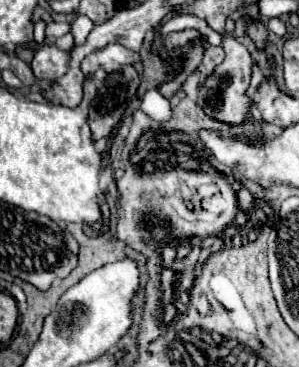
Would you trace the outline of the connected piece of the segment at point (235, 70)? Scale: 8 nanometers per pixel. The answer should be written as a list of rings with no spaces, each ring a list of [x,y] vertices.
[[[224,37],[224,53],[226,53],[224,61],[212,71],[212,75],[206,77],[206,81],[198,89],[198,105],[204,109],[204,113],[210,119],[216,119],[216,121],[232,125],[232,127],[242,125],[250,119],[262,125],[262,119],[256,119],[256,113],[254,113],[256,103],[246,95],[246,91],[250,87],[252,67],[254,67],[248,49],[242,43],[238,43],[236,39]]]

